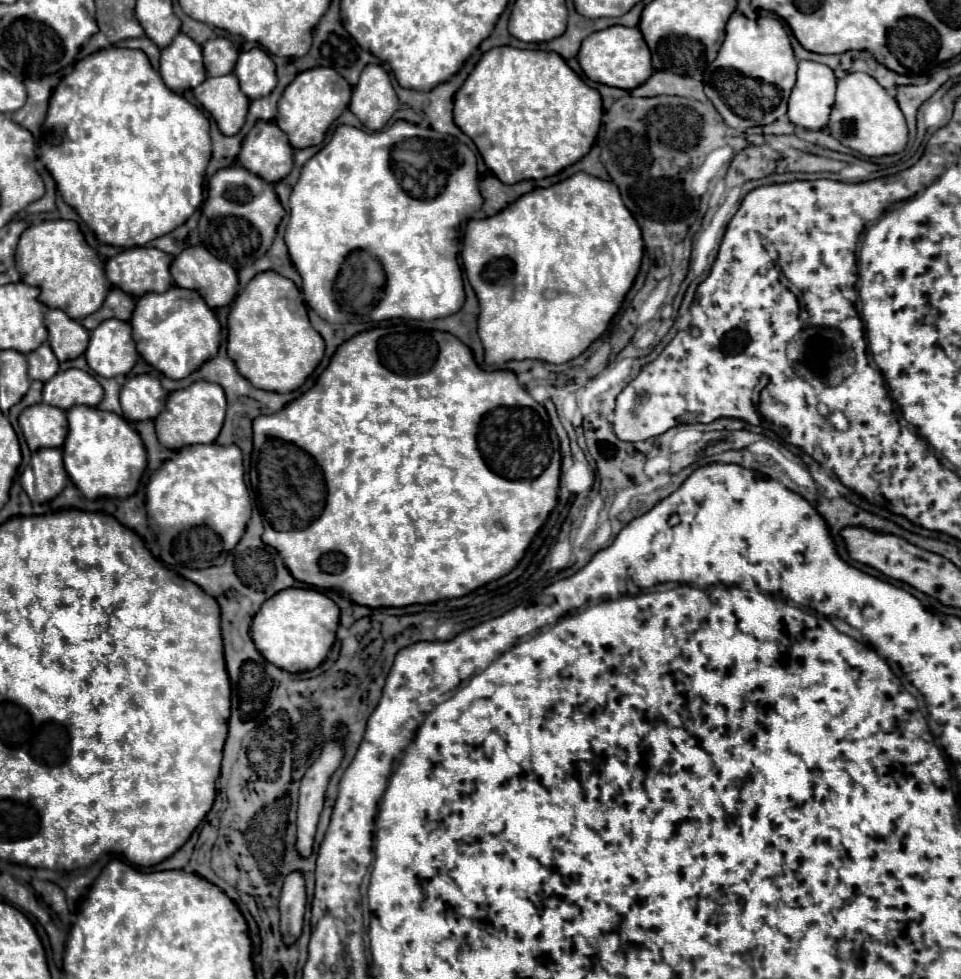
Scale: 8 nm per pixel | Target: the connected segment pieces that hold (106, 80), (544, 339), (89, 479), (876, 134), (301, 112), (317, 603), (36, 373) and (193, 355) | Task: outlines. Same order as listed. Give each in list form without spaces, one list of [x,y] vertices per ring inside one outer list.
[[[108,47],[108,49],[100,49],[100,51],[80,59],[74,65],[72,73],[66,75],[58,83],[58,87],[54,89],[54,93],[50,97],[48,113],[46,113],[46,119],[42,123],[42,145],[46,147],[42,163],[46,165],[50,175],[54,177],[62,199],[78,211],[82,221],[90,225],[90,229],[96,233],[96,237],[102,243],[108,243],[108,245],[114,245],[114,247],[142,247],[148,241],[152,241],[156,237],[162,237],[166,233],[174,231],[176,227],[180,227],[200,207],[200,203],[204,199],[204,195],[202,195],[202,185],[204,185],[202,175],[206,175],[206,165],[208,165],[210,153],[212,153],[208,117],[198,107],[188,103],[182,95],[164,87],[160,75],[152,69],[146,53],[140,51],[140,49]]]
[[[576,173],[574,177],[556,183],[552,187],[544,187],[544,189],[534,189],[522,197],[516,199],[516,203],[510,203],[508,207],[504,207],[504,211],[500,211],[500,215],[492,215],[488,219],[470,219],[466,225],[466,233],[464,233],[464,247],[462,247],[462,265],[466,271],[466,279],[470,283],[470,287],[474,289],[478,303],[480,303],[480,315],[478,315],[478,337],[484,345],[484,361],[486,365],[502,365],[506,361],[512,359],[536,359],[536,361],[546,361],[552,365],[562,365],[568,363],[572,359],[576,359],[578,355],[582,355],[610,325],[612,317],[620,311],[620,305],[624,301],[624,295],[630,291],[640,263],[642,263],[642,253],[644,253],[644,243],[642,243],[642,235],[640,235],[640,227],[638,223],[632,219],[630,211],[624,207],[622,199],[620,199],[620,191],[616,185],[590,177],[586,173]]]
[[[74,405],[66,411],[68,415],[68,437],[66,443],[62,447],[64,453],[64,467],[70,475],[70,479],[74,481],[74,485],[82,491],[84,497],[88,499],[96,499],[102,495],[108,497],[130,497],[140,483],[140,477],[146,469],[146,449],[144,443],[138,435],[138,431],[120,415],[112,413],[112,411],[102,411],[96,407],[86,407],[86,405]]]
[[[848,73],[838,81],[836,103],[832,107],[828,131],[842,145],[866,157],[894,155],[900,153],[908,143],[906,121],[896,99],[868,73]]]
[[[314,67],[296,75],[296,79],[284,89],[280,103],[276,125],[288,135],[294,149],[304,149],[312,145],[320,145],[324,135],[334,119],[338,119],[350,103],[352,87],[346,83],[342,75],[336,75],[332,67]]]
[[[291,587],[276,593],[274,597],[262,603],[260,611],[252,621],[250,635],[256,651],[260,651],[264,659],[274,663],[276,667],[290,673],[310,671],[316,669],[326,659],[336,639],[338,615],[340,611],[330,597],[314,588]]]
[[[42,343],[36,351],[26,355],[28,359],[28,377],[38,381],[48,381],[58,373],[58,359],[48,347],[48,343]]]
[[[170,287],[164,293],[148,293],[136,301],[136,309],[130,319],[132,337],[136,341],[138,353],[168,379],[184,379],[194,373],[204,361],[214,357],[220,347],[220,323],[212,309],[206,307],[204,299],[196,291],[188,291],[182,287]]]

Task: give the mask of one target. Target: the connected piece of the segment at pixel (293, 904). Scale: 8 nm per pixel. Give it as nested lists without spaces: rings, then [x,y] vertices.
[[[300,871],[286,875],[280,897],[280,929],[284,943],[294,943],[302,931],[302,917],[306,911],[306,885]]]

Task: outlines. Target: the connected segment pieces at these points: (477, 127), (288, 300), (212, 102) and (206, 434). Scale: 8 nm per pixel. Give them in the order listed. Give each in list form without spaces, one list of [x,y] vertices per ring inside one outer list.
[[[492,47],[480,57],[478,65],[454,95],[454,123],[476,143],[486,167],[508,185],[524,179],[556,175],[564,167],[582,159],[598,135],[600,121],[600,93],[588,87],[566,61],[552,51]]]
[[[258,273],[234,299],[228,315],[228,357],[254,387],[276,393],[298,389],[324,355],[324,339],[310,325],[298,287],[274,273]]]
[[[236,75],[208,77],[194,89],[194,97],[216,119],[224,135],[236,135],[242,129],[250,99],[240,91]]]
[[[196,381],[186,389],[168,395],[164,411],[154,419],[158,441],[168,449],[182,449],[194,443],[214,443],[226,415],[226,397],[220,385],[210,381]]]

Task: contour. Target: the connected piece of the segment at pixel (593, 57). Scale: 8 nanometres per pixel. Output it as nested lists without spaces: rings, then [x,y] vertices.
[[[614,25],[614,27],[608,27],[608,29],[588,35],[580,45],[578,63],[590,81],[626,89],[626,91],[638,87],[652,75],[650,51],[648,51],[648,45],[644,43],[644,37],[638,27]]]

